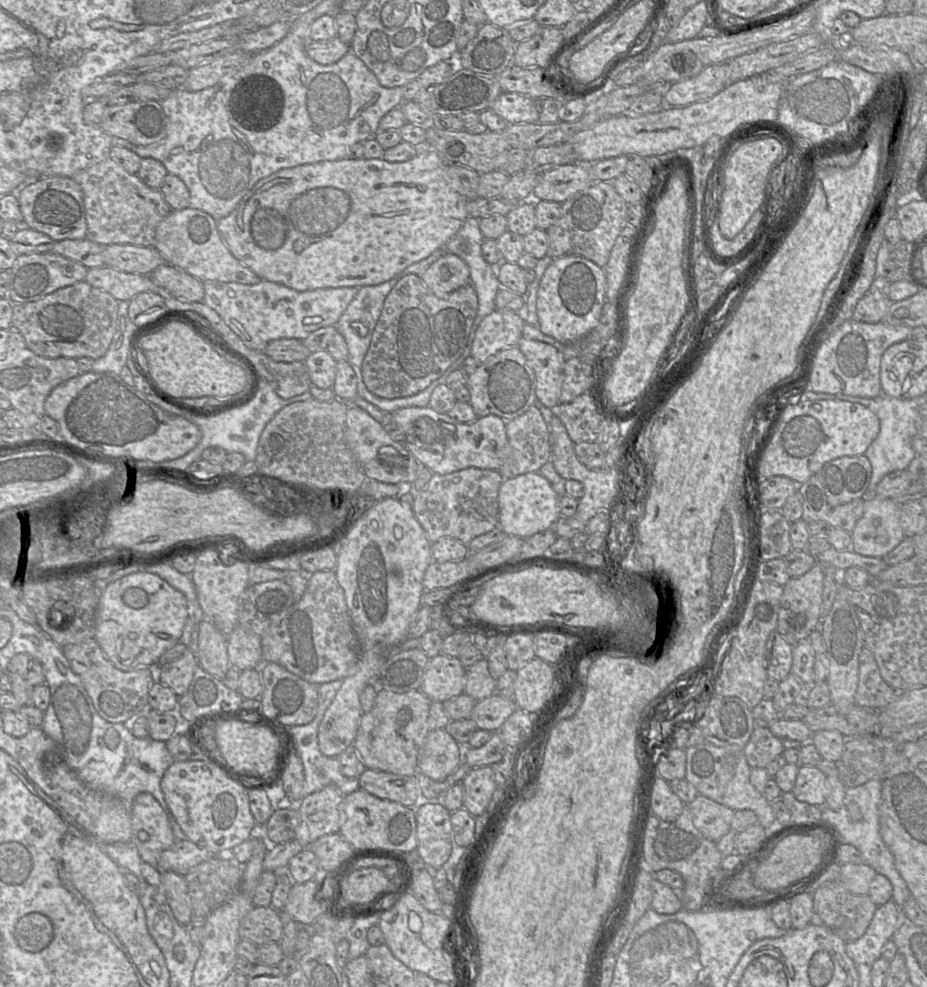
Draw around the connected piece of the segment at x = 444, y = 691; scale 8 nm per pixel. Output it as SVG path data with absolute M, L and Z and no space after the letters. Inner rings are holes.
M442 653L429 659L420 690L431 701L445 702L464 693L466 668L458 657Z

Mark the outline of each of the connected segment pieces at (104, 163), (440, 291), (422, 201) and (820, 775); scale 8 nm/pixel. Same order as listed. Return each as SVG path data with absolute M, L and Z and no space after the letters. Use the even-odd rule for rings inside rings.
M109 156L76 172L71 178L83 192L86 239L101 245L154 247L156 228L172 210L160 190L151 189Z
M445 253L428 267L421 280L438 298L447 299L452 292L470 284L470 269L459 256Z
M427 149L421 150L414 158L404 162L388 162L383 158L345 158L281 169L259 180L226 217L217 221L217 228L233 256L256 273L261 280L283 284L297 291L381 284L394 278L406 267L427 258L437 249L444 248L469 217L466 210L468 199L451 187L451 178L447 175L449 165L456 164L449 164L436 151Z
M799 766L792 793L801 802L825 806L828 796L827 776L816 766Z

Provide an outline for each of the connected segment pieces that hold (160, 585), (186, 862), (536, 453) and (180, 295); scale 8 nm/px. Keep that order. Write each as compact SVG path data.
M131 573L105 587L96 608L94 639L106 657L118 669L131 671L137 667L148 667L157 663L166 650L180 642L188 616L189 604L182 592L172 587L157 574Z
M188 839L176 840L169 849L160 854L157 868L160 872L172 871L185 876L192 867L214 856L218 854L212 854Z
M536 406L506 421L506 433L510 455L498 469L503 479L538 472L551 459L550 428Z
M165 263L149 276L182 302L202 302L204 299L203 282L175 266Z

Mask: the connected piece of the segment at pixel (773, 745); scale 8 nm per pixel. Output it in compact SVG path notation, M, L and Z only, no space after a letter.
M756 725L743 751L751 768L765 768L768 763L782 755L782 740L768 728L769 725Z

